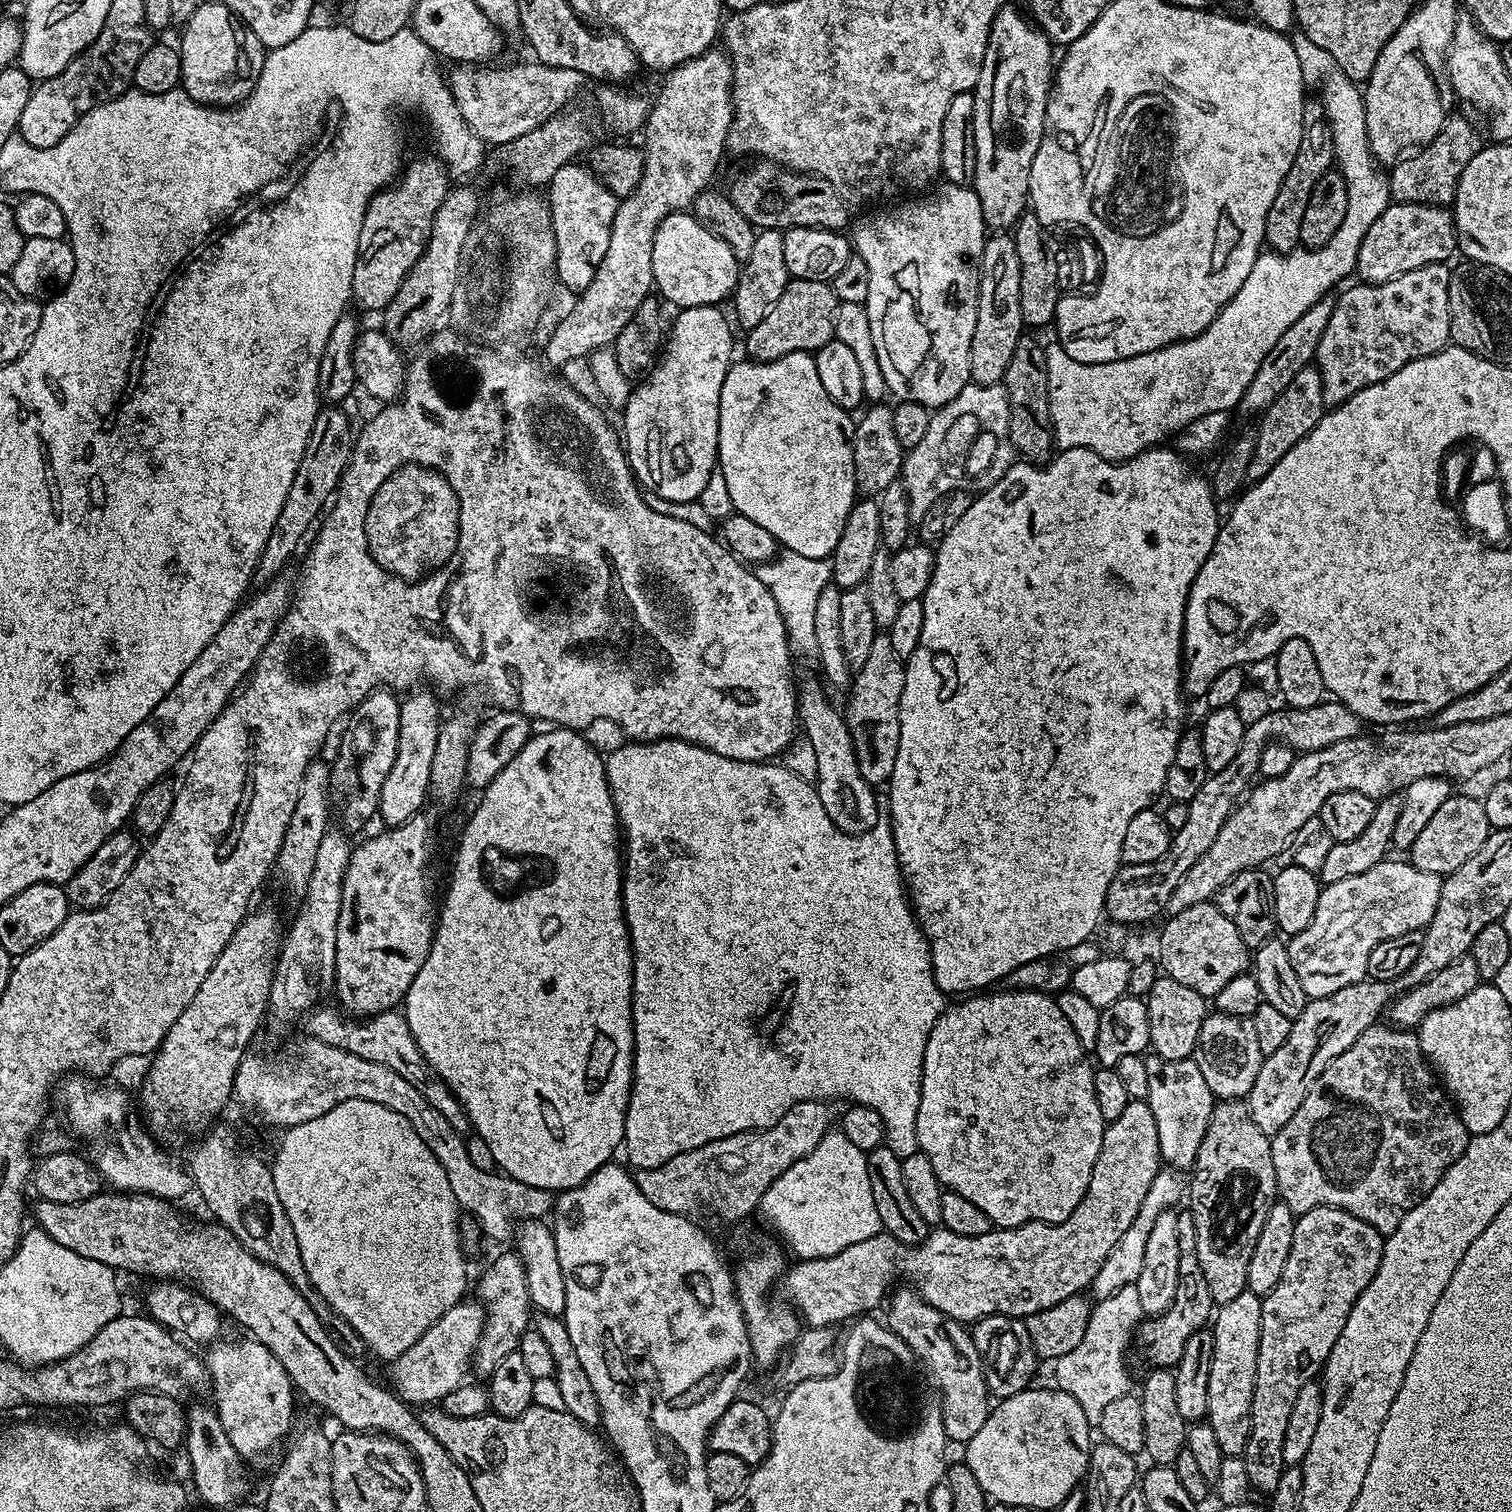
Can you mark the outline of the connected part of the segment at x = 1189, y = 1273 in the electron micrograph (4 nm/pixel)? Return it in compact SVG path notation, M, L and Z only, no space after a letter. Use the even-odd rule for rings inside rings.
M1184 1210L1177 1218L1177 1238L1181 1258L1178 1265L1178 1286L1174 1294L1173 1304L1159 1316L1145 1318L1134 1329L1134 1352L1148 1363L1149 1369L1175 1369L1182 1358L1182 1349L1194 1330L1205 1327L1213 1319L1214 1305L1210 1286L1206 1286L1206 1278L1202 1278L1202 1266L1198 1266L1198 1250L1194 1234L1194 1218L1191 1211Z

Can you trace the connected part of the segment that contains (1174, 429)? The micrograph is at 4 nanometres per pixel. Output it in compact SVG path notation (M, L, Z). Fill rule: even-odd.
M1303 34L1291 37L1294 54L1298 54L1298 66L1302 66L1302 78L1305 89L1317 88L1320 91L1320 100L1324 103L1326 123L1332 130L1332 145L1336 155L1334 164L1346 186L1346 218L1342 218L1342 226L1334 230L1334 238L1326 242L1321 248L1311 250L1293 250L1281 254L1275 250L1261 251L1260 256L1250 269L1246 282L1242 282L1238 294L1226 302L1226 306L1206 326L1202 334L1193 340L1179 340L1170 346L1162 346L1158 350L1150 350L1146 354L1138 354L1134 358L1102 362L1101 364L1087 364L1078 362L1066 354L1066 350L1059 342L1049 343L1045 347L1046 374L1048 375L1048 409L1052 419L1052 438L1057 449L1089 448L1094 450L1106 462L1119 462L1134 458L1138 453L1147 448L1163 445L1164 440L1175 437L1194 418L1202 418L1202 414L1218 414L1219 412L1231 413L1246 394L1246 386L1254 382L1254 374L1258 374L1258 366L1262 366L1262 358L1270 354L1270 350L1286 334L1286 329L1314 302L1333 291L1335 284L1343 285L1349 275L1356 271L1358 262L1358 246L1362 246L1362 238L1366 238L1366 230L1374 226L1374 221L1386 210L1392 195L1388 189L1388 178L1383 167L1377 165L1372 157L1370 142L1366 132L1366 110L1364 98L1357 81L1346 78L1322 50L1322 46L1312 42Z

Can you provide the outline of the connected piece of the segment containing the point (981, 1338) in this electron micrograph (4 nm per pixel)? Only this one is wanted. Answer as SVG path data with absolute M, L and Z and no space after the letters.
M999 1314L984 1316L971 1325L970 1331L974 1346L978 1350L978 1358L982 1362L989 1397L997 1401L1008 1399L1033 1383L1032 1375L1036 1372L1038 1357L1023 1319Z

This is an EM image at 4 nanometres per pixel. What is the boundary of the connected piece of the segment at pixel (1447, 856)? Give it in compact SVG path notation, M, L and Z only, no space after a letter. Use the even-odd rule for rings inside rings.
M1460 792L1442 802L1438 811L1430 818L1425 829L1415 838L1408 849L1408 860L1415 868L1441 876L1453 873L1467 859L1472 858L1485 844L1492 829L1483 801L1479 797L1466 796Z

